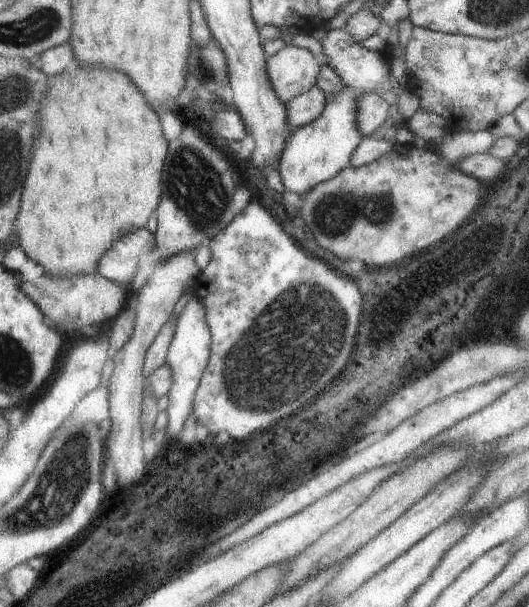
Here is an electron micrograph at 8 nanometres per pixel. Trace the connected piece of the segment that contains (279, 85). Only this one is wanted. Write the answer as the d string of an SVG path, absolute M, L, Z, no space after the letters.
M286 44L266 59L265 73L273 93L285 103L315 84L320 64L307 49Z

